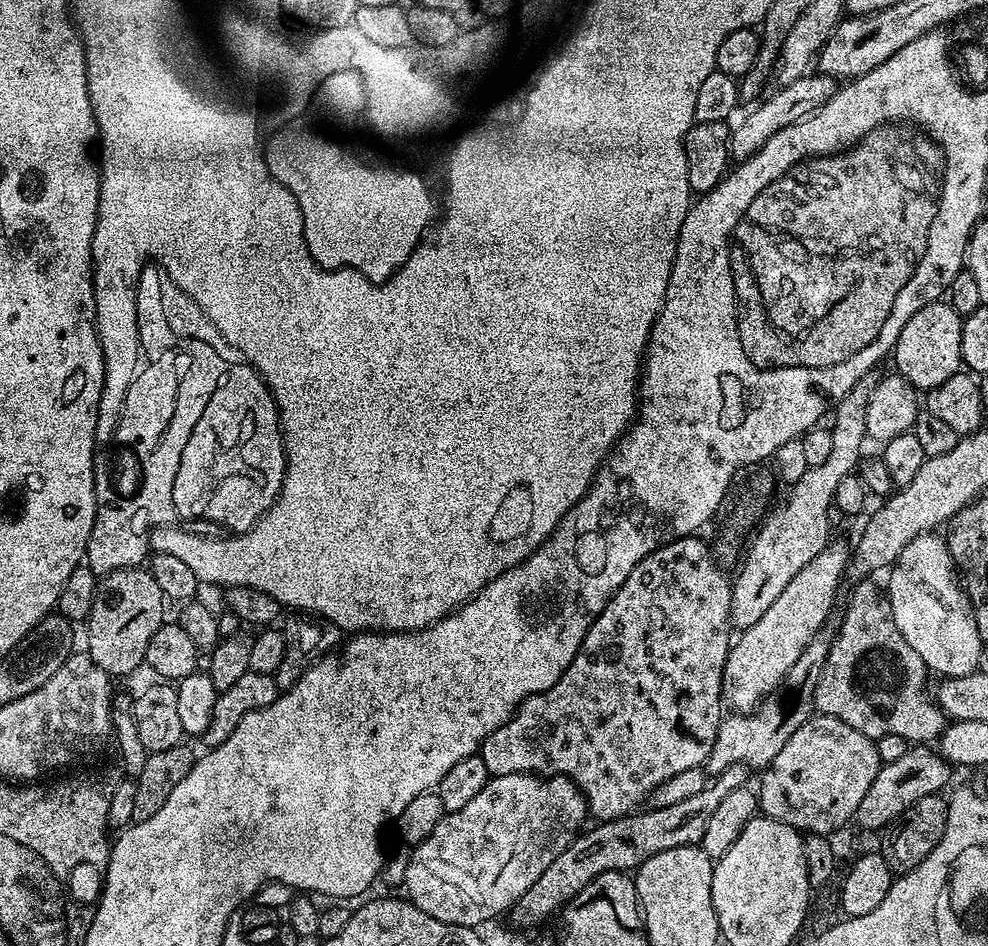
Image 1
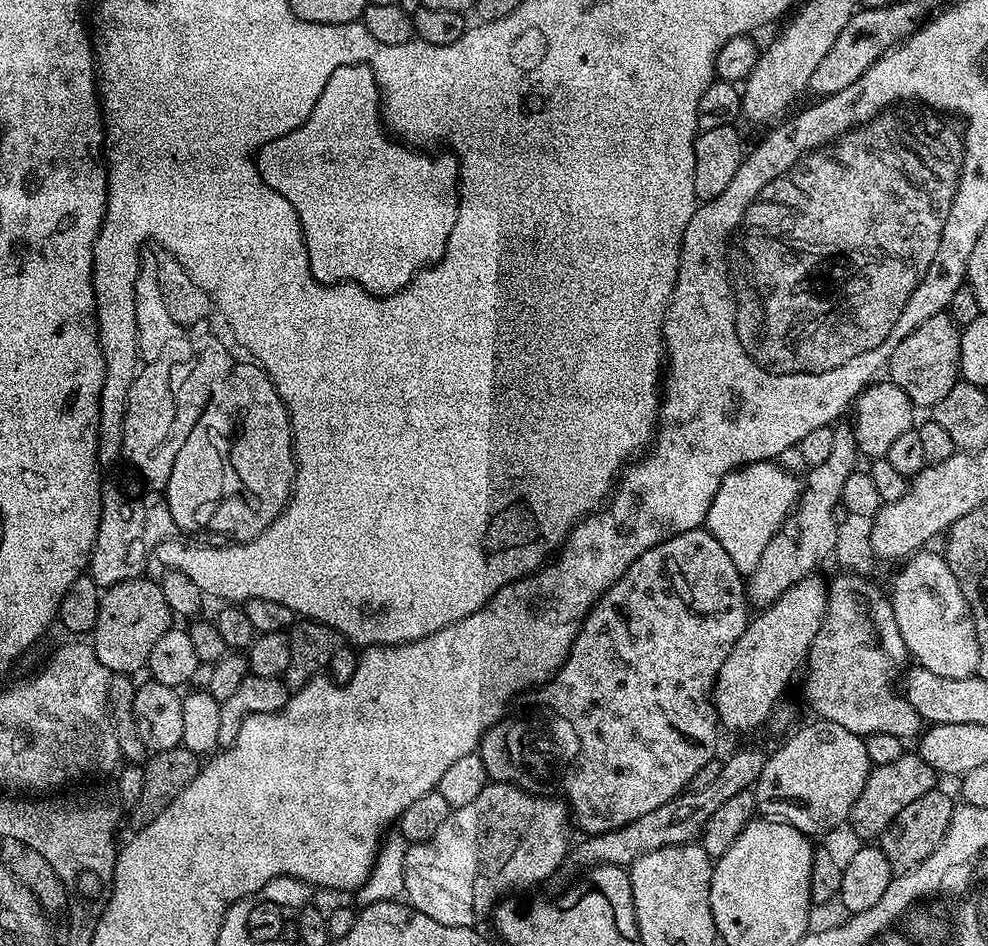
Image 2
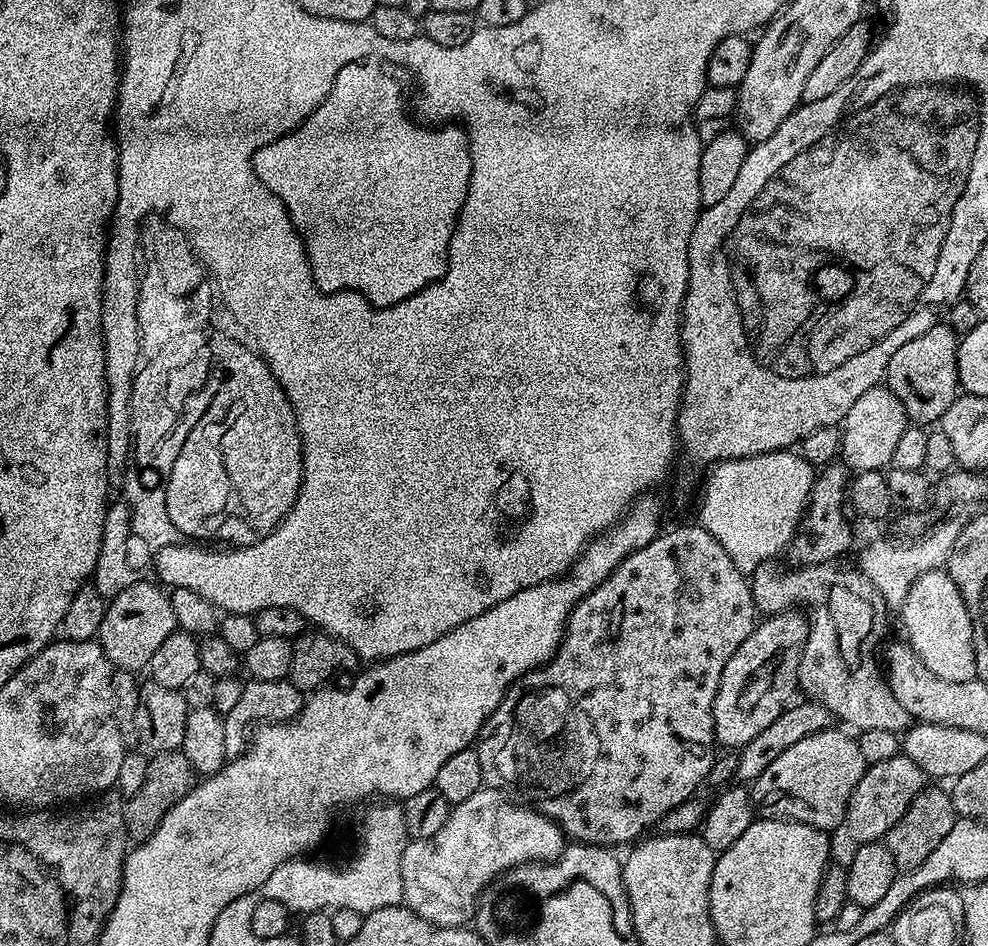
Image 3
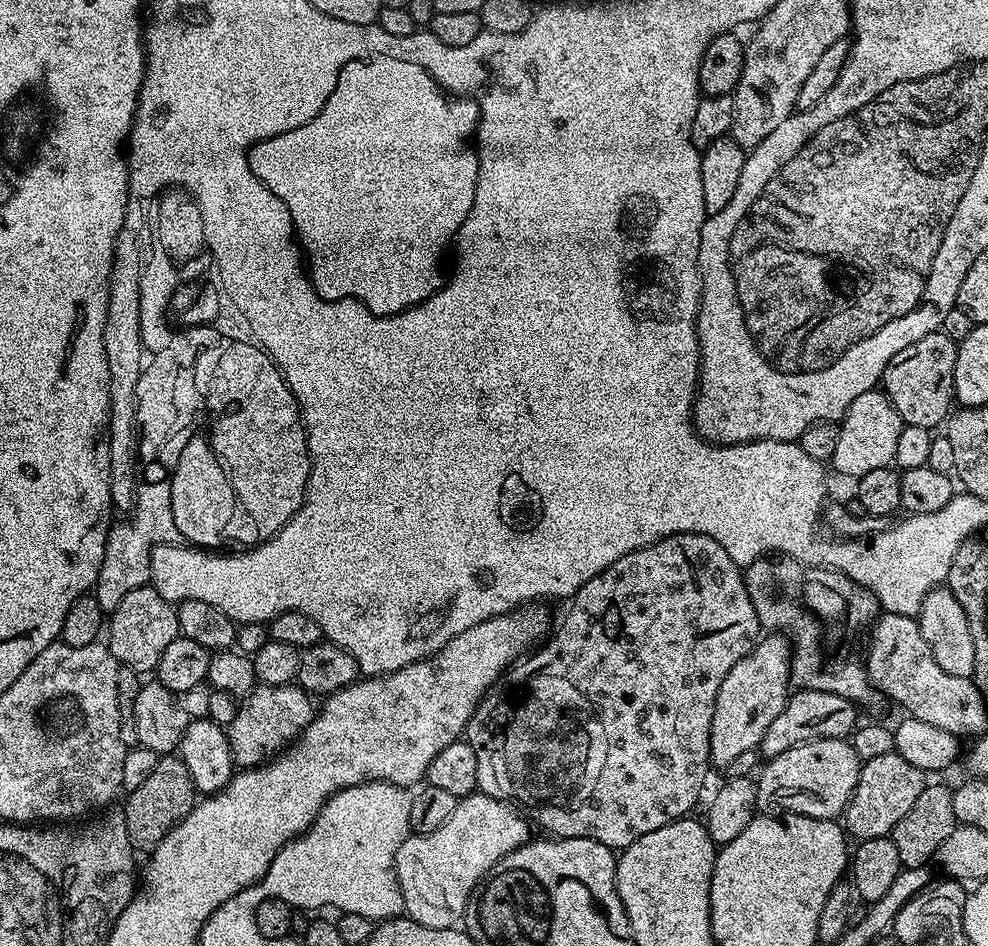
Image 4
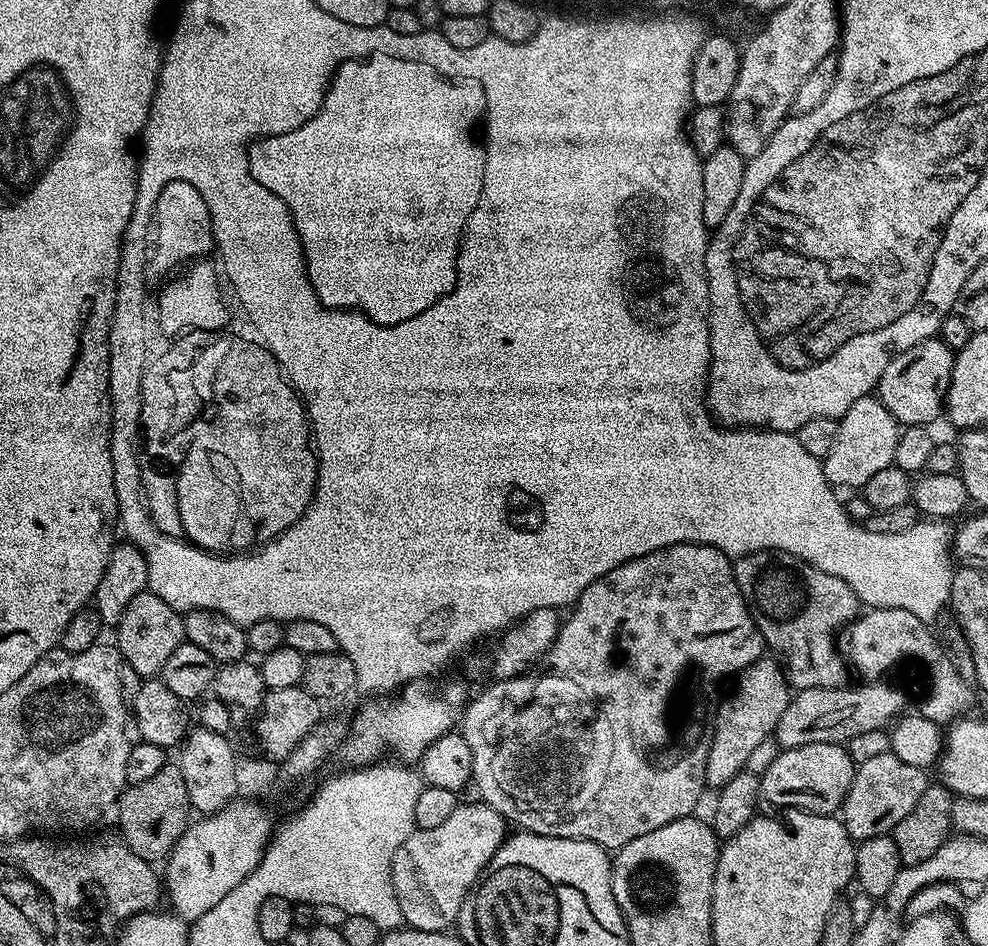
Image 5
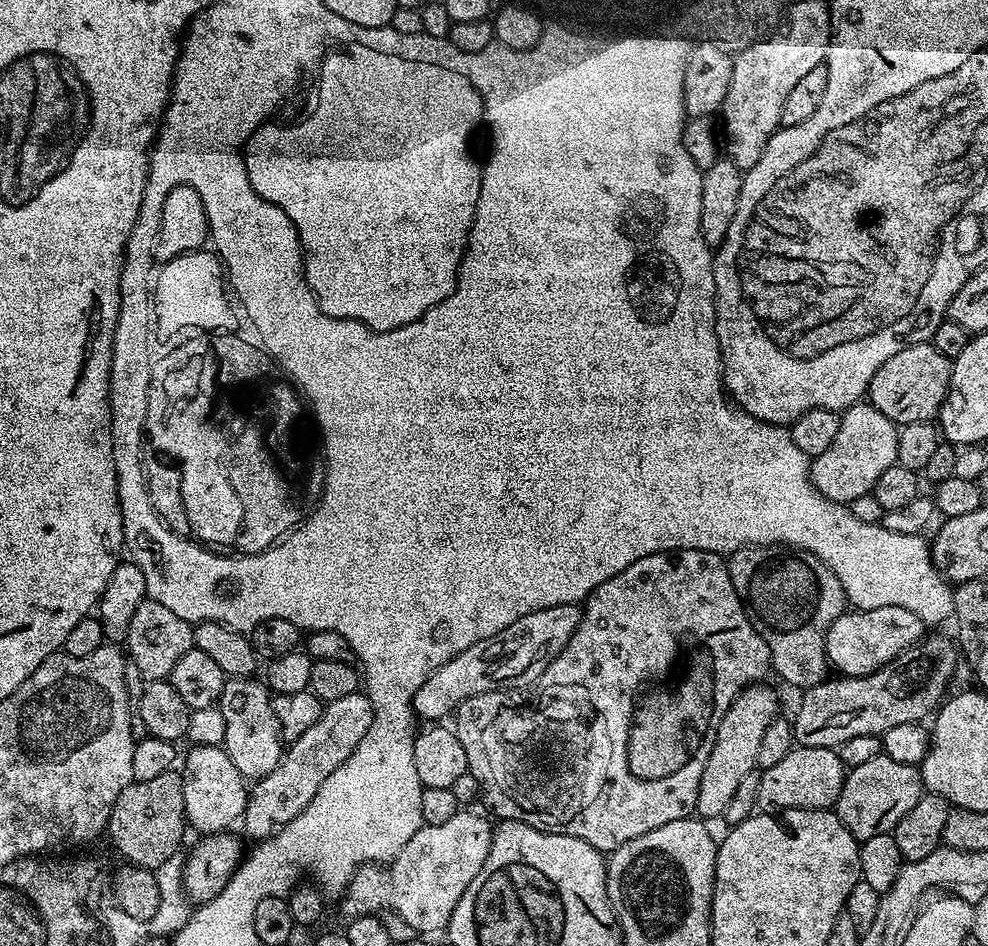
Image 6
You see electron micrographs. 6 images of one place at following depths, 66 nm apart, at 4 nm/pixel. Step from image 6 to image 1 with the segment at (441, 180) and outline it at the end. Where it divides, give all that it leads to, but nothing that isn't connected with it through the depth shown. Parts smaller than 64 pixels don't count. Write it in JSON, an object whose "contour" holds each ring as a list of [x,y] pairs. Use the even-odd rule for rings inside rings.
{"contour":[[[341,68],[330,74],[330,78],[326,78],[326,82],[322,82],[322,86],[318,86],[312,96],[306,118],[295,126],[277,131],[267,141],[264,163],[268,165],[272,179],[284,189],[299,210],[304,241],[314,263],[326,272],[349,268],[352,272],[362,274],[371,284],[384,284],[405,267],[421,247],[420,239],[424,231],[428,227],[431,229],[437,219],[438,200],[436,204],[427,182],[418,173],[399,168],[396,164],[379,164],[376,160],[367,160],[343,140],[344,124],[350,123],[355,116],[364,116],[364,79],[355,68]]]}

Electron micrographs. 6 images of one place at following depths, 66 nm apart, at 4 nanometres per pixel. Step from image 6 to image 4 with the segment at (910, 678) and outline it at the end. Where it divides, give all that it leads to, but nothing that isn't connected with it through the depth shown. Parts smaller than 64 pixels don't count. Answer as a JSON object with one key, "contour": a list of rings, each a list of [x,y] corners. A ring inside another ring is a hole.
{"contour":[[[793,691],[782,714],[778,714],[774,722],[770,722],[770,730],[766,730],[766,734],[760,739],[759,755],[765,761],[770,761],[778,754],[786,754],[786,750],[811,740],[839,740],[847,737],[857,727],[856,712],[858,710],[855,705],[829,692]]]}

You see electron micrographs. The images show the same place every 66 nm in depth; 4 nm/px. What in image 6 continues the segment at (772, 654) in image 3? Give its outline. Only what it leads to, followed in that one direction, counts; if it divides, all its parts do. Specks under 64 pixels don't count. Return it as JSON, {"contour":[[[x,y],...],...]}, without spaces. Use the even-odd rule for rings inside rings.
{"contour":[[[761,682],[758,684],[753,684],[744,689],[739,696],[736,697],[736,701],[730,706],[730,710],[724,712],[720,717],[720,724],[715,725],[716,730],[716,745],[710,750],[710,758],[706,758],[706,766],[702,770],[702,782],[698,786],[698,798],[696,799],[696,812],[699,813],[701,817],[709,818],[708,816],[716,816],[716,818],[723,817],[724,812],[730,806],[730,802],[734,798],[734,794],[738,794],[738,786],[741,785],[742,778],[746,777],[746,774],[757,771],[756,763],[758,762],[758,746],[762,746],[762,738],[766,738],[766,730],[770,725],[777,723],[778,716],[776,716],[776,711],[779,710],[780,704],[776,701],[776,692],[772,688],[767,688],[767,683]]]}

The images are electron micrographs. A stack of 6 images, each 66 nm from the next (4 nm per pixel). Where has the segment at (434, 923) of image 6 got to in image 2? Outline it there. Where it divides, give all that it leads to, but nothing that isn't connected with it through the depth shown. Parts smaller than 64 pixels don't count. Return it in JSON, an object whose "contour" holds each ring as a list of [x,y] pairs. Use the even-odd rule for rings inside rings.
{"contour":[[[489,782],[474,798],[474,802],[468,803],[461,808],[453,808],[452,813],[438,826],[438,834],[434,834],[423,844],[412,844],[406,854],[406,866],[404,867],[404,896],[407,903],[418,909],[422,914],[434,918],[434,922],[442,922],[446,926],[458,926],[459,928],[476,928],[479,920],[491,913],[494,905],[505,895],[507,888],[520,888],[523,884],[536,884],[539,880],[544,880],[547,876],[552,876],[559,870],[560,864],[565,863],[570,851],[568,844],[568,824],[570,828],[570,809],[563,799],[549,798],[547,796],[535,795],[515,784],[502,784],[499,782]]]}

